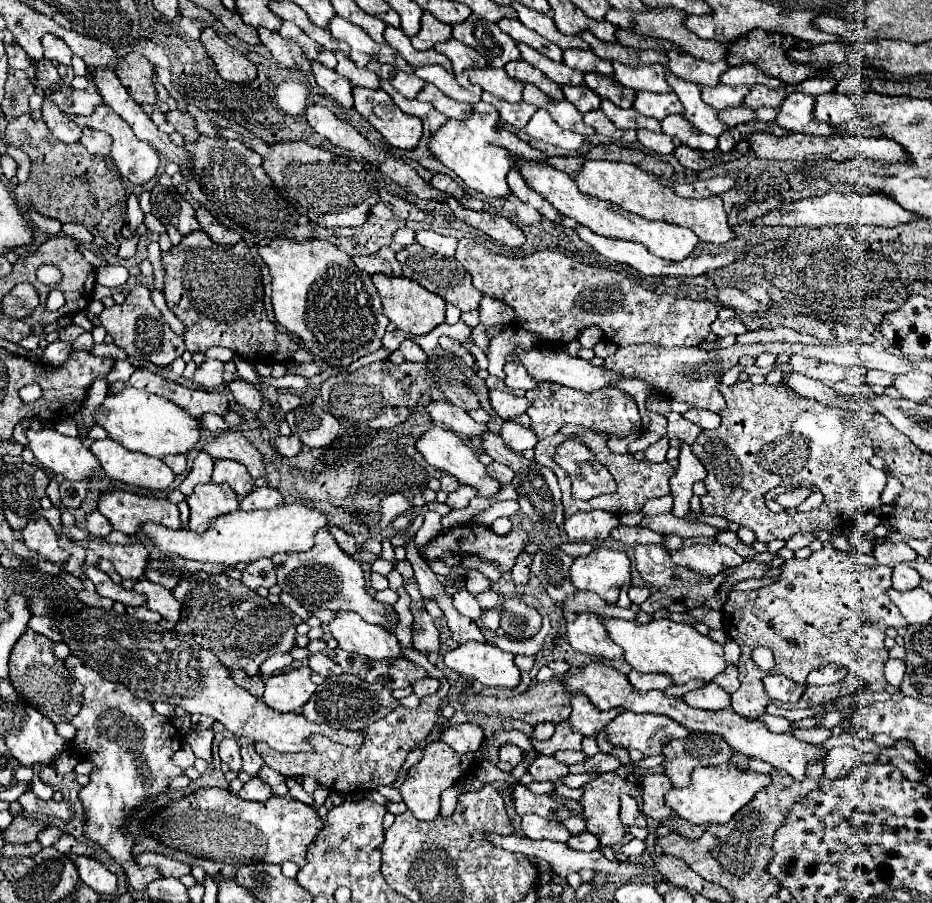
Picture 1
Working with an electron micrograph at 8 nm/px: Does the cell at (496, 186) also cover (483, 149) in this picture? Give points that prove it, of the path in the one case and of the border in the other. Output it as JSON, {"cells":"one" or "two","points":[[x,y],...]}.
{"cells":"one","points":[[484,168]]}

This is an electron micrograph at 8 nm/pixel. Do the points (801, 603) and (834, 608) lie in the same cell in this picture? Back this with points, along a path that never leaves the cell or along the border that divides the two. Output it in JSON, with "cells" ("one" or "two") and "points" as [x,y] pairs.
{"cells":"one","points":[[818,602]]}

